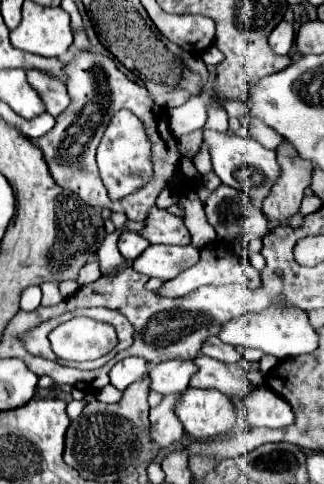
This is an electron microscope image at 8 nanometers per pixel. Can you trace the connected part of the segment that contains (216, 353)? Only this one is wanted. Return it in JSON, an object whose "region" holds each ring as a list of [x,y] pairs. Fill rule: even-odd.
{"region":[[[209,336],[209,338],[203,342],[203,346],[201,346],[201,350],[199,350],[199,356],[211,356],[211,358],[221,360],[221,362],[227,362],[227,364],[241,360],[241,354],[239,354],[233,346],[227,346],[225,342],[221,342],[221,340],[215,338],[215,336]]]}

